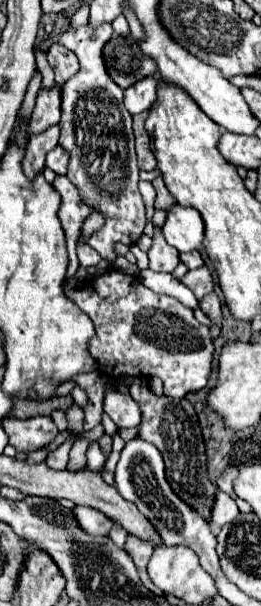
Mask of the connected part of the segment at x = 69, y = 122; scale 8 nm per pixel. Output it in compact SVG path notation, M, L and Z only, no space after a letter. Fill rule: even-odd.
M111 24L99 28L79 26L69 32L63 32L59 44L73 50L79 58L79 72L63 84L63 116L61 116L61 138L59 144L69 152L67 176L79 188L85 202L93 208L99 208L105 216L105 226L87 240L103 260L115 262L113 244L135 244L145 230L145 204L137 190L139 168L135 156L135 138L131 130L131 114L123 106L123 90L111 80L103 48L111 40Z

